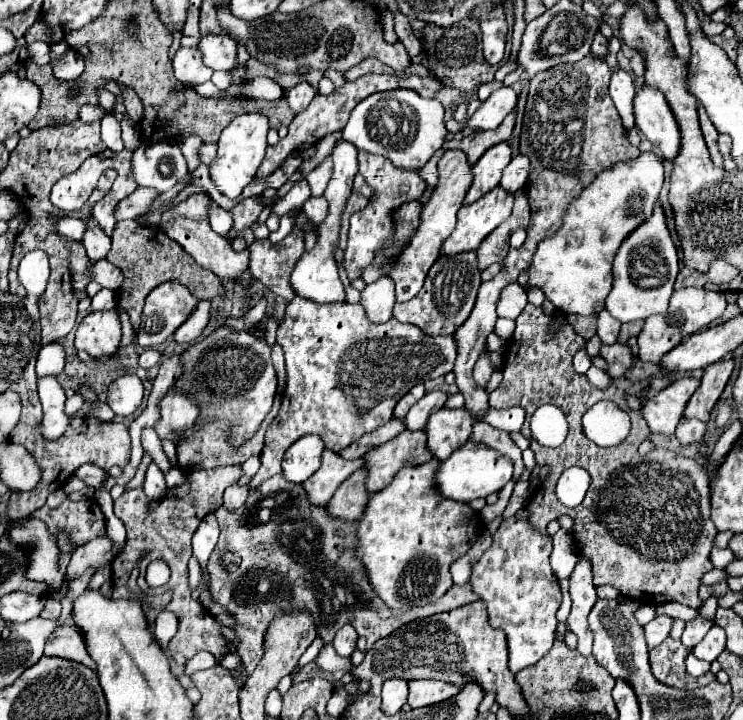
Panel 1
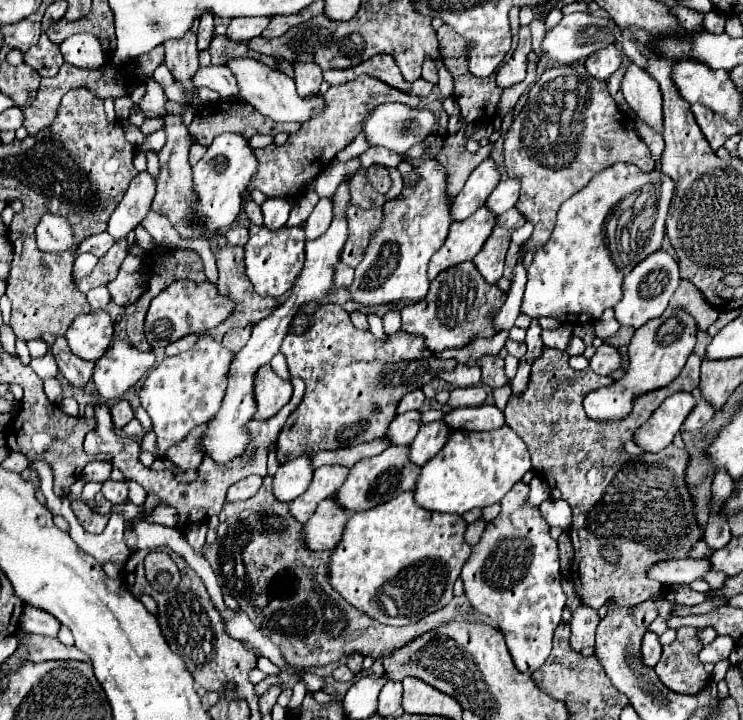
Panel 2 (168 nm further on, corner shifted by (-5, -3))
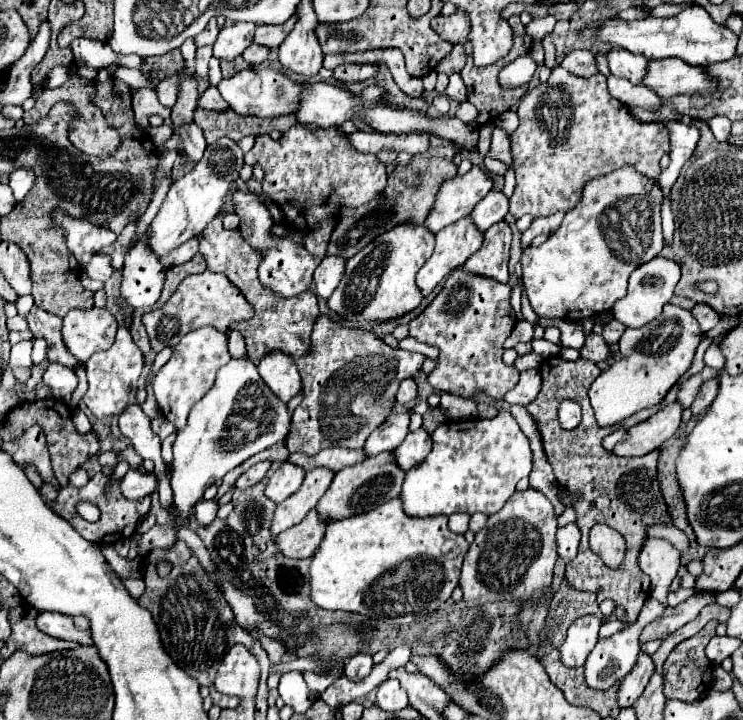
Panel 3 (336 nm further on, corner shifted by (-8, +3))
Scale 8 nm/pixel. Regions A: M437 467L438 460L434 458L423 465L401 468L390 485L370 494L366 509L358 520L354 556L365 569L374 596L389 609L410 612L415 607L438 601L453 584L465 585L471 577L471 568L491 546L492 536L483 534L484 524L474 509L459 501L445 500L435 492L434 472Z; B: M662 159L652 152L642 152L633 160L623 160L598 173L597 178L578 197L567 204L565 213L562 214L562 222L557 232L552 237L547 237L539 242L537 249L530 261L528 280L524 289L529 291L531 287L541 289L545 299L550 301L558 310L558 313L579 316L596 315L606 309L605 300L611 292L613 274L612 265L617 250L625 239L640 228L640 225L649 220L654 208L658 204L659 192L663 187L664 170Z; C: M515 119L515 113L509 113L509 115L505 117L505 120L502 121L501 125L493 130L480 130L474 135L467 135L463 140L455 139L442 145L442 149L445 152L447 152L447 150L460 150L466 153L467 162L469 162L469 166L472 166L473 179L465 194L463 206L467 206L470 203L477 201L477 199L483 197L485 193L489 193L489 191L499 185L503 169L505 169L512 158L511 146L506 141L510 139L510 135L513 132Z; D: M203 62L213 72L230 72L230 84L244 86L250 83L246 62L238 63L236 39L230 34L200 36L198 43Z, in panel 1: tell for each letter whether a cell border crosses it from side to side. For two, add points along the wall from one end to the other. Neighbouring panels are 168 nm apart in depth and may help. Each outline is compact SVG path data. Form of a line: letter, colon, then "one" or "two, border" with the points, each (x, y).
A: two, border (482, 533), (464, 554), (449, 566), (450, 579), (454, 583)
B: one
C: two, border (505, 142), (490, 147), (471, 165)
D: one

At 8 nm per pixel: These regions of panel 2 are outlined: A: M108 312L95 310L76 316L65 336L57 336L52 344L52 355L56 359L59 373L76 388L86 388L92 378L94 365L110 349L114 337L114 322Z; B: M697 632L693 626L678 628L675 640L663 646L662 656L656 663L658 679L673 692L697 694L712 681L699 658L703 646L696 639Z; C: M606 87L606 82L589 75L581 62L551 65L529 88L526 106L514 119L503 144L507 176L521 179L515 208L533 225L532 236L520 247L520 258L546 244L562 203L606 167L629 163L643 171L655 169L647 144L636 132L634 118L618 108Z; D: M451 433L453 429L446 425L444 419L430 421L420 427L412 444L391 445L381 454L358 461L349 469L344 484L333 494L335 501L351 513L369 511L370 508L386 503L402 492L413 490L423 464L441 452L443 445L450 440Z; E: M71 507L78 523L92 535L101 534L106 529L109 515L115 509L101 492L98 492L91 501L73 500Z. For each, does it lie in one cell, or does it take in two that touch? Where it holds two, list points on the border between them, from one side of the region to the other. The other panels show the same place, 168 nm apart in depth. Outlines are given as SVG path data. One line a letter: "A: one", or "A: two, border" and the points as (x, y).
A: two, border (65, 336), (66, 343), (76, 355), (95, 362)
B: one
C: one
D: two, border (409, 445), (409, 459), (421, 467)
E: two, border (86, 502), (95, 511), (108, 515)

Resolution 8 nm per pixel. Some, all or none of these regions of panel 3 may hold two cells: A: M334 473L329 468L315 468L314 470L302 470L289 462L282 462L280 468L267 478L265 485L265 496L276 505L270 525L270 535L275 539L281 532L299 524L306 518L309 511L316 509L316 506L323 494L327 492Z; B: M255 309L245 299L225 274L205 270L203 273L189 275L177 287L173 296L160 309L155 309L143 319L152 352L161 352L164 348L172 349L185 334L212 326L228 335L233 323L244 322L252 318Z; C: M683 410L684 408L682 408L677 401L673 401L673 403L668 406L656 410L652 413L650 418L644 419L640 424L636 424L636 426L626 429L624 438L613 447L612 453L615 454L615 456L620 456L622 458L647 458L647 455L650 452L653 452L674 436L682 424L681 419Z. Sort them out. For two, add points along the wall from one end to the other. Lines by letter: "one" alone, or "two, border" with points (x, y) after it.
A: two, border (306, 471), (299, 487), (275, 504)
B: one
C: one

